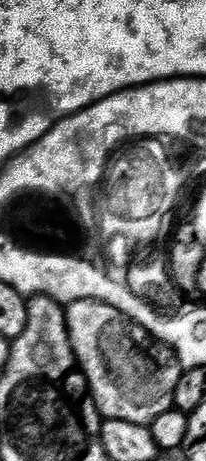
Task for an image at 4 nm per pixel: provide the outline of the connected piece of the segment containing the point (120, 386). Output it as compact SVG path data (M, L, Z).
M97 299L67 304L65 321L77 364L88 378L88 389L104 419L150 425L162 413L173 410L174 389L178 389L182 374L180 361L167 359L165 348L144 327Z

